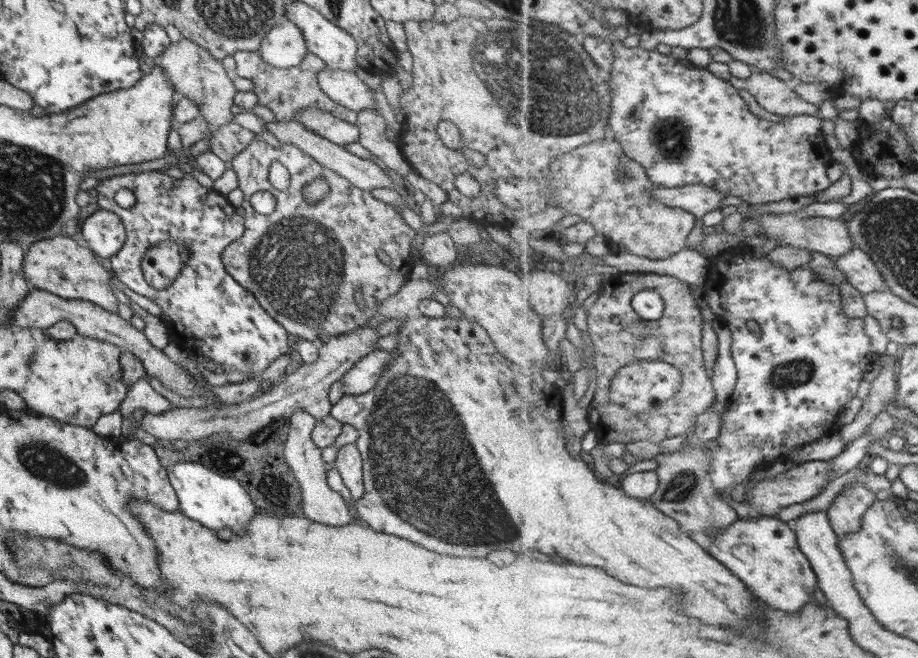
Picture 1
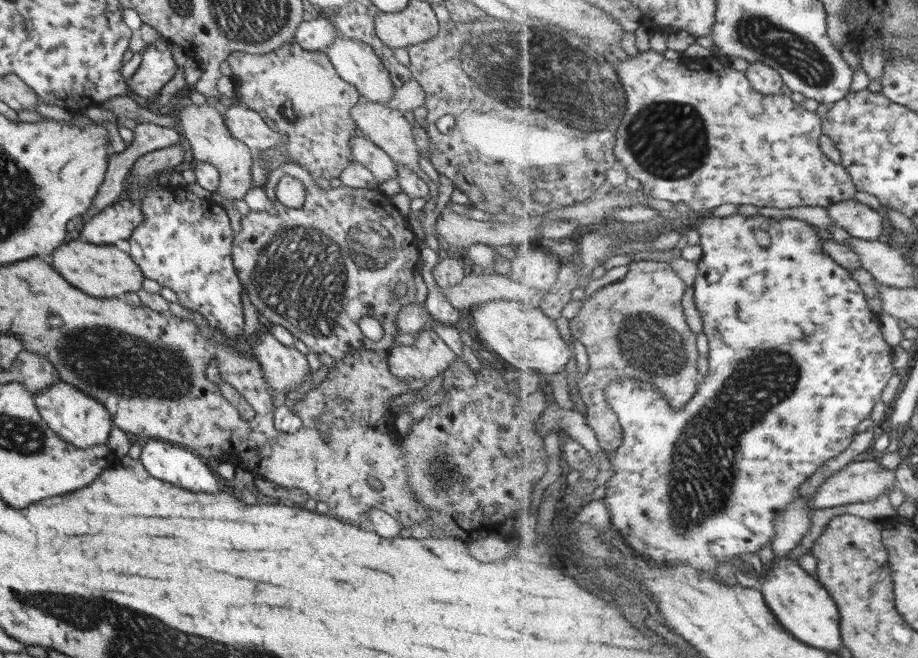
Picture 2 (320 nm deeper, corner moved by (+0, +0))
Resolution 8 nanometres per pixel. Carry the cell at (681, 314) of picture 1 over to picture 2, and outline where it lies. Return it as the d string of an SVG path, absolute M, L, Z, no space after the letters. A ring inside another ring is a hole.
M648 260L630 261L621 280L594 291L581 305L579 315L568 318L571 336L585 346L589 356L589 370L575 381L579 398L586 406L585 423L595 431L600 446L607 453L615 452L624 443L622 424L614 417L607 397L607 388L616 378L629 376L630 380L632 377L655 384L674 409L687 407L699 390L701 376L697 336L684 314L684 294L687 288L669 266Z

